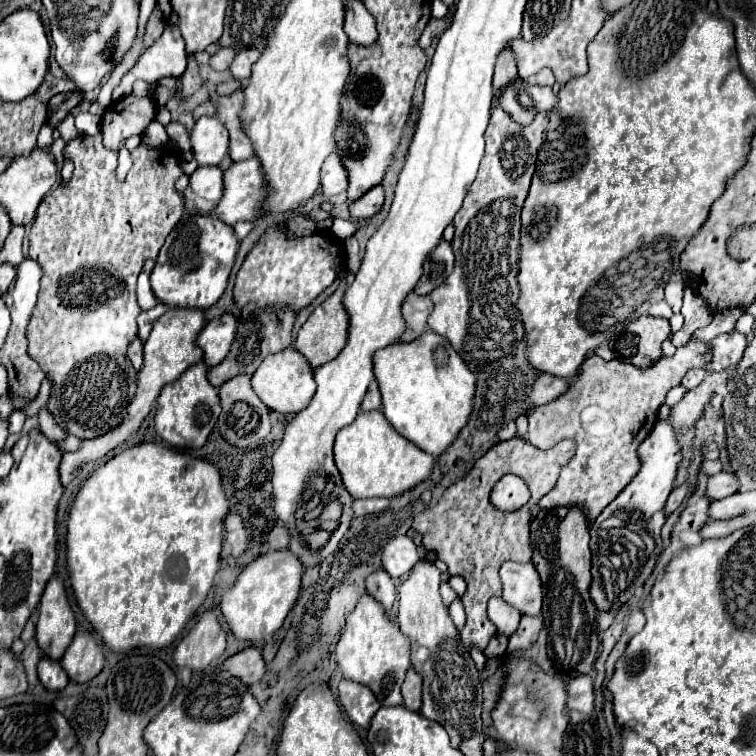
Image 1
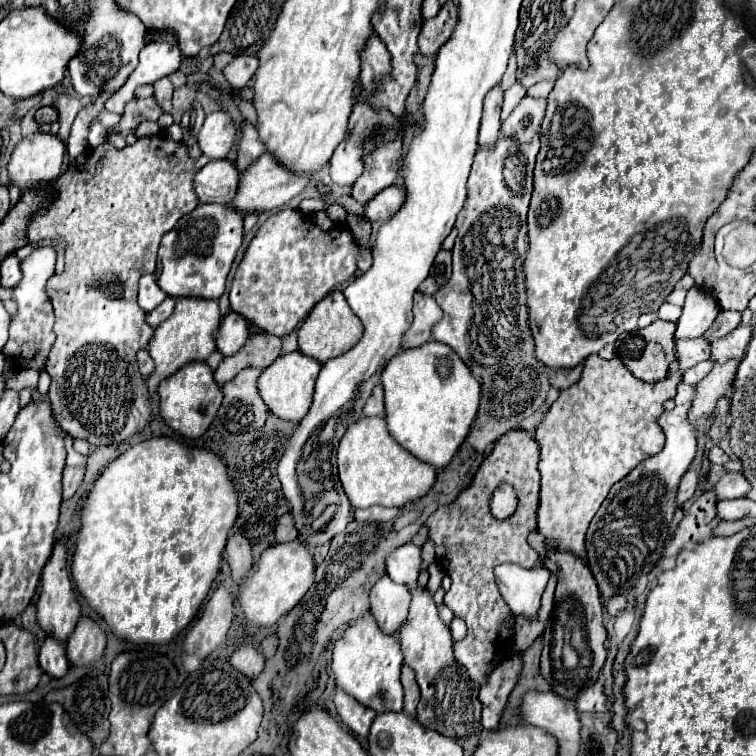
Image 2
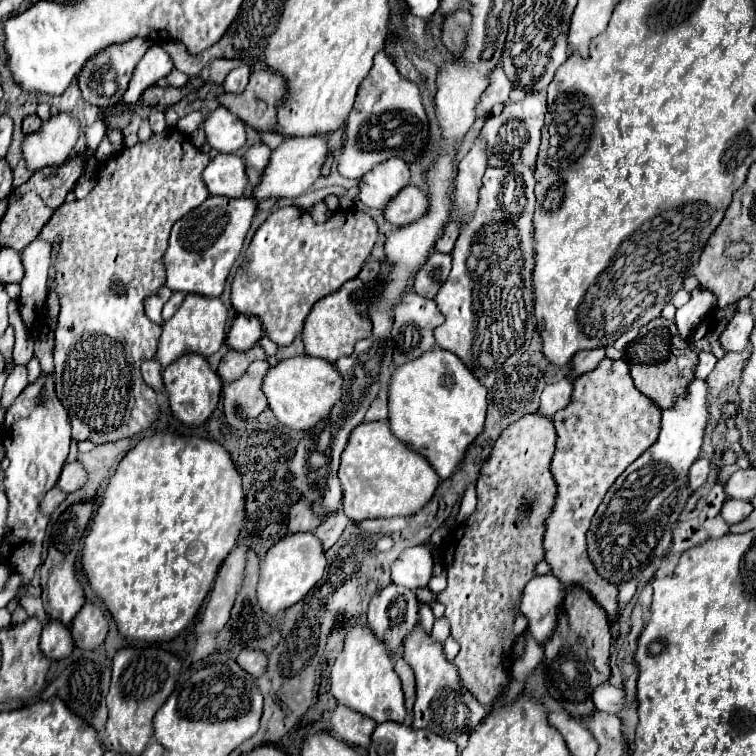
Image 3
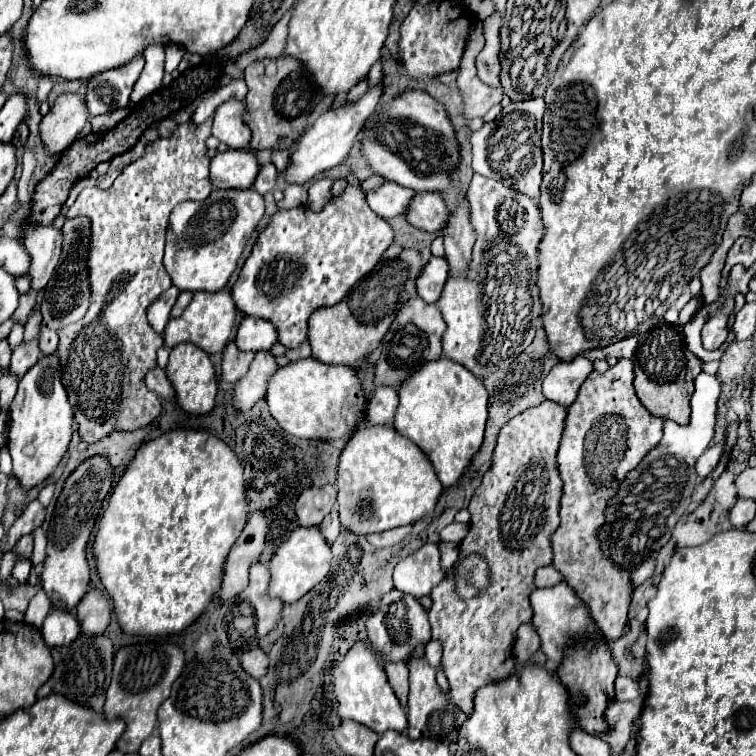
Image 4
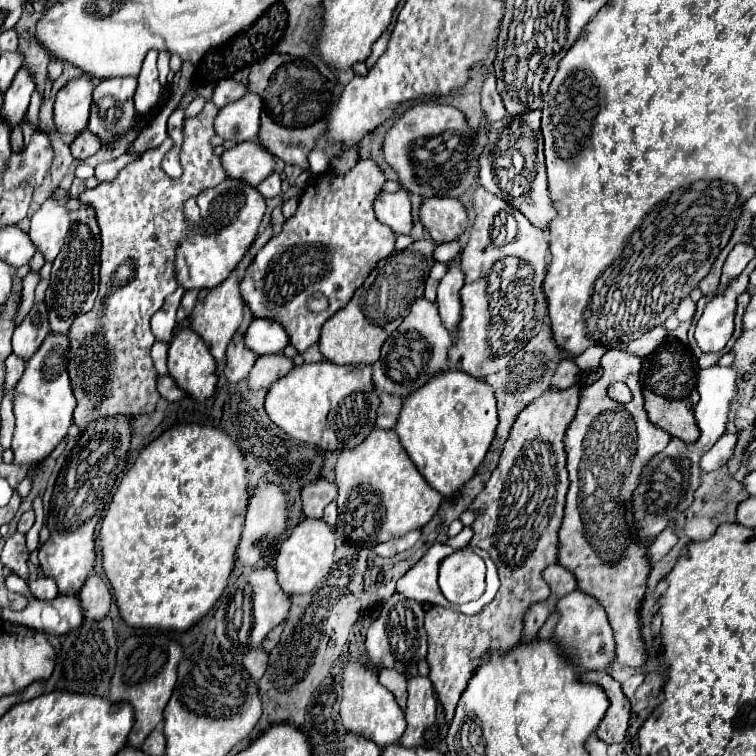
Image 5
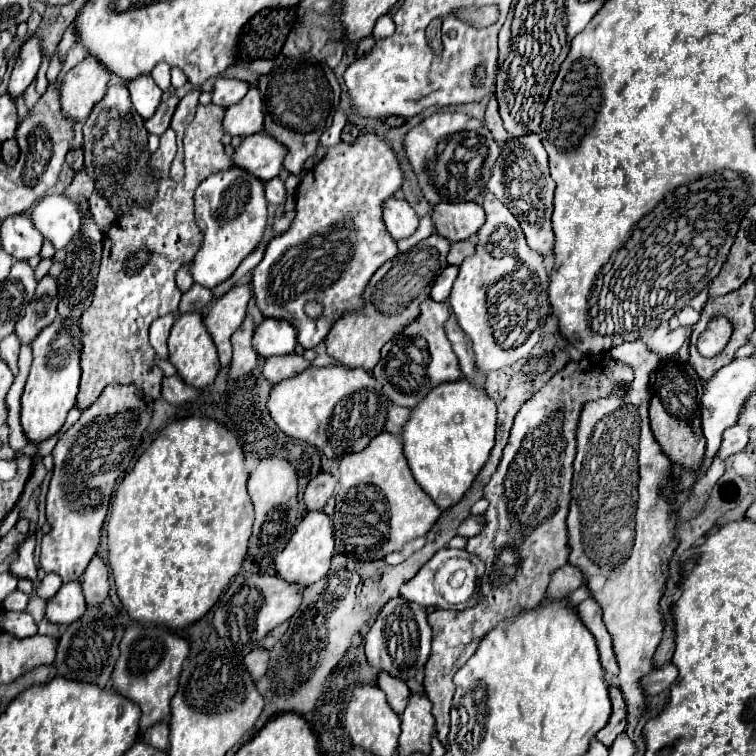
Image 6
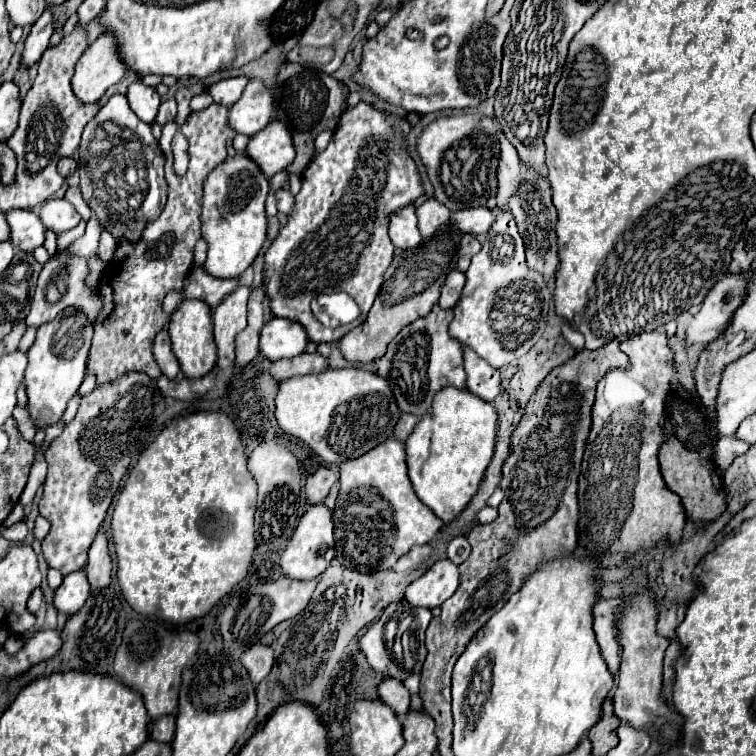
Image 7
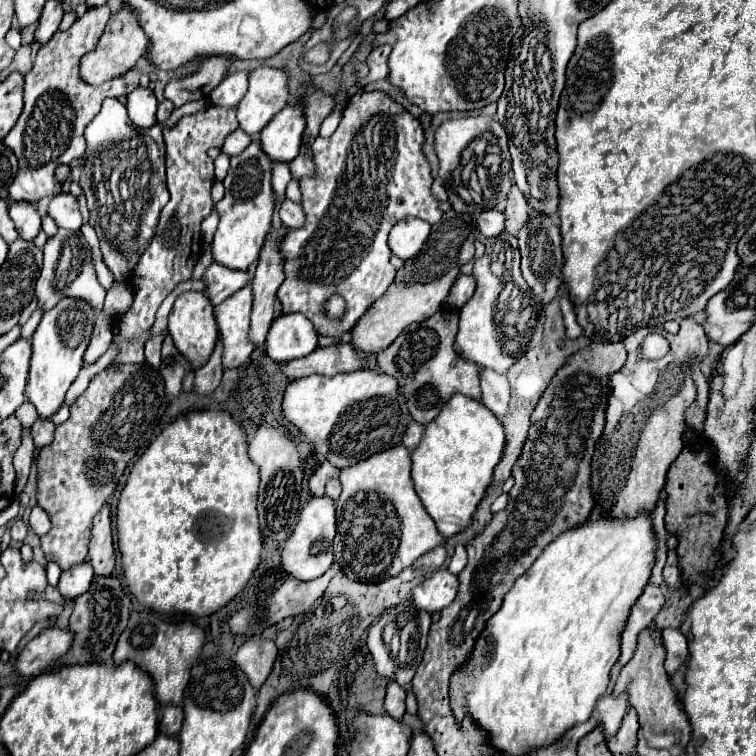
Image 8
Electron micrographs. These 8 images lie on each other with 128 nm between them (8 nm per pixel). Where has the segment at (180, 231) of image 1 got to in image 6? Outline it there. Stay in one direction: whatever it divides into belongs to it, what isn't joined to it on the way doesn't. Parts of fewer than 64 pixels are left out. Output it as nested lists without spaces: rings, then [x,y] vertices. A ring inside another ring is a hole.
[[[230,166],[224,172],[208,176],[196,188],[196,196],[208,198],[210,214],[200,224],[204,232],[204,244],[192,260],[192,278],[200,286],[214,288],[228,280],[236,272],[240,262],[256,250],[266,230],[268,202],[264,196],[264,182],[260,182],[256,176],[240,166]]]

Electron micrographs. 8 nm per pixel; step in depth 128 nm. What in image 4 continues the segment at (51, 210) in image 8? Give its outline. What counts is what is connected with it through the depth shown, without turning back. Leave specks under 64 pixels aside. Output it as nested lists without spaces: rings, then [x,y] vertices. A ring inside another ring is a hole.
[[[34,222],[24,234],[24,246],[32,258],[30,274],[32,274],[32,288],[44,288],[50,280],[60,252],[62,252],[62,228],[44,226]]]

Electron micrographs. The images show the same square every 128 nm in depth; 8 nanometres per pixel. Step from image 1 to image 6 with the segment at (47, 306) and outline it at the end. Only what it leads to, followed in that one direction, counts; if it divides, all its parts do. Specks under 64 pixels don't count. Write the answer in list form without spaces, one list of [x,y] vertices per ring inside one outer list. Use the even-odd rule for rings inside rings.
[[[198,106],[194,120],[184,134],[186,176],[182,182],[170,178],[170,162],[176,156],[176,144],[174,132],[168,128],[160,136],[160,148],[152,154],[152,166],[160,170],[156,200],[146,208],[132,208],[132,212],[118,218],[104,236],[94,300],[80,320],[84,330],[84,348],[80,356],[82,380],[78,392],[80,408],[90,406],[110,384],[136,384],[144,396],[152,400],[160,396],[164,374],[148,344],[148,328],[160,316],[178,316],[182,290],[176,286],[174,274],[182,262],[192,260],[202,248],[204,236],[194,222],[194,190],[210,174],[230,168],[232,164],[232,158],[226,156],[222,144],[222,118],[222,106]]]

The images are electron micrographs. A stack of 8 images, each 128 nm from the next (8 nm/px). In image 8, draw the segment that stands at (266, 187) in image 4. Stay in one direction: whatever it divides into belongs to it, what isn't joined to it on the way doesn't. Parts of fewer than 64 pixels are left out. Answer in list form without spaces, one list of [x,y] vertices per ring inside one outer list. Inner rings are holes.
[[[286,198],[282,202],[282,206],[280,206],[280,220],[288,228],[302,228],[304,226],[304,210],[302,210],[302,206]]]

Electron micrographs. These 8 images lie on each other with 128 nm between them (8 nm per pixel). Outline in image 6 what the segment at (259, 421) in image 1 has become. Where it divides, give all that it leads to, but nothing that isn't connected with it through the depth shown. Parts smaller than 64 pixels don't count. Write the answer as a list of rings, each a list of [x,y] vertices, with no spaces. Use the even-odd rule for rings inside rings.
[[[286,354],[286,356],[272,356],[266,358],[266,364],[262,368],[262,376],[272,382],[278,384],[286,378],[292,378],[296,374],[300,374],[302,370],[306,370],[310,366],[310,362],[304,356],[298,354]]]

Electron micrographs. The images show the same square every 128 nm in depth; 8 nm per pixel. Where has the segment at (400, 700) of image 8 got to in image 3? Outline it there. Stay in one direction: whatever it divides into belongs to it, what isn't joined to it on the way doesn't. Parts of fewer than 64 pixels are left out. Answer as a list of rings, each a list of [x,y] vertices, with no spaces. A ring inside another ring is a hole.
[[[402,658],[396,660],[394,670],[402,682],[402,690],[404,690],[404,698],[406,698],[406,710],[408,710],[408,714],[412,714],[412,706],[414,706],[414,698],[416,698],[416,694],[414,694],[414,672]]]

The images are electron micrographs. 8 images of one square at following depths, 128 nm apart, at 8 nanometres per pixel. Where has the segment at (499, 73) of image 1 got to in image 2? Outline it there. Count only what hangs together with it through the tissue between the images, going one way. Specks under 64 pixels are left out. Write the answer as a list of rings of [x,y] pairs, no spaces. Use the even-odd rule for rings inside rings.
[[[496,86],[484,98],[484,114],[480,122],[478,150],[488,150],[496,146],[498,132],[500,132],[500,104],[502,104],[502,90]]]

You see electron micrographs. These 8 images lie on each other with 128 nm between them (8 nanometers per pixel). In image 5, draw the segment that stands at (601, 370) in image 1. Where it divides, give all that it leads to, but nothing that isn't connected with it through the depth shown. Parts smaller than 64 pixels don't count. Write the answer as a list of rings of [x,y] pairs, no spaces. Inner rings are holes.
[[[608,348],[606,354],[602,356],[600,360],[600,366],[604,368],[604,374],[598,382],[594,382],[592,386],[584,386],[582,392],[580,392],[580,404],[578,404],[578,412],[572,420],[572,424],[568,426],[568,432],[566,432],[566,452],[568,452],[568,474],[570,474],[570,490],[568,490],[568,496],[566,496],[566,510],[564,510],[564,522],[562,522],[562,528],[560,528],[560,554],[558,554],[558,564],[562,564],[566,570],[570,570],[576,580],[578,580],[578,588],[582,592],[586,592],[588,596],[594,596],[606,610],[608,614],[608,620],[610,620],[610,626],[614,630],[614,638],[616,638],[616,654],[618,654],[618,662],[622,666],[628,666],[628,668],[642,668],[646,662],[648,662],[648,648],[646,648],[646,640],[642,636],[642,620],[640,620],[640,606],[642,606],[642,598],[646,594],[646,580],[650,576],[650,556],[648,556],[648,542],[644,542],[638,532],[634,532],[636,528],[636,518],[632,516],[632,494],[636,490],[636,484],[640,482],[640,472],[642,468],[652,460],[652,456],[656,456],[658,452],[662,452],[668,442],[670,442],[670,434],[656,428],[648,418],[646,418],[646,410],[644,410],[644,396],[642,396],[642,388],[640,388],[640,370],[642,370],[642,358],[638,358],[636,354],[630,354],[626,348]],[[614,380],[620,380],[620,382],[628,382],[630,390],[632,390],[632,402],[630,404],[618,404],[614,400],[610,400],[606,396],[606,386]],[[594,480],[594,516],[586,516],[586,528],[584,528],[584,522],[582,522],[582,514],[578,510],[578,504],[580,504],[580,482],[584,484],[592,484]]]

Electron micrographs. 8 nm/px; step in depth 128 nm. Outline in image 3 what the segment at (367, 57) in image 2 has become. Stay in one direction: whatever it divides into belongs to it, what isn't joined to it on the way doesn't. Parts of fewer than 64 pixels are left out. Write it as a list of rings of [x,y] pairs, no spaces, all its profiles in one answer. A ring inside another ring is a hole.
[[[384,52],[376,54],[374,66],[360,84],[354,108],[348,116],[348,130],[338,166],[340,174],[344,178],[360,178],[364,172],[370,172],[376,168],[376,164],[382,164],[382,160],[388,160],[392,156],[400,156],[406,164],[412,164],[422,154],[426,154],[428,142],[430,124],[418,86],[400,76]]]

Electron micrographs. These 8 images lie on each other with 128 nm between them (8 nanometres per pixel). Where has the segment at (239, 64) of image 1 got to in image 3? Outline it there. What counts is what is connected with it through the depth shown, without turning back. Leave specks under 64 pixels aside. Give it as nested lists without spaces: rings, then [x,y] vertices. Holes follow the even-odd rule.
[[[242,64],[240,68],[228,72],[228,76],[226,76],[224,84],[222,84],[224,92],[240,92],[240,90],[244,90],[248,86],[248,74],[250,74],[250,66],[246,66],[246,64]]]

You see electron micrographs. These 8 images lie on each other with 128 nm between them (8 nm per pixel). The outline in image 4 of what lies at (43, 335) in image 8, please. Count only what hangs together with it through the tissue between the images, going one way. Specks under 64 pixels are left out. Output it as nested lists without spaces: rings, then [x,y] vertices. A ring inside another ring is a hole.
[[[56,352],[52,356],[40,356],[34,368],[30,368],[30,372],[20,378],[18,392],[10,404],[8,416],[10,432],[6,446],[14,464],[12,474],[24,488],[32,488],[54,472],[60,458],[68,450],[72,436],[72,406],[60,380],[60,358]]]

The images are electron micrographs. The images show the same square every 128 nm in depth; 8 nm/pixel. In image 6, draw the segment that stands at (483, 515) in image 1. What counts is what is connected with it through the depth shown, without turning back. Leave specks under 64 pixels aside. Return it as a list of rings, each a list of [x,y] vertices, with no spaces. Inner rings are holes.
[[[608,352],[596,356],[584,356],[582,360],[570,360],[566,368],[556,372],[550,382],[540,388],[516,414],[514,426],[510,430],[510,440],[504,448],[502,462],[494,472],[492,480],[484,488],[484,498],[490,502],[486,510],[486,528],[468,540],[466,550],[472,556],[478,556],[486,570],[478,582],[478,604],[460,612],[454,610],[434,610],[428,616],[428,624],[432,628],[432,652],[424,666],[424,692],[432,702],[432,714],[436,718],[438,740],[448,752],[448,726],[450,726],[450,704],[454,696],[452,676],[456,670],[470,658],[474,644],[480,642],[484,632],[492,630],[500,620],[516,614],[522,608],[532,608],[542,602],[546,596],[546,588],[550,584],[550,576],[568,562],[570,546],[568,546],[568,528],[566,516],[570,506],[570,486],[572,486],[572,460],[576,456],[576,428],[580,420],[580,412],[586,402],[608,396],[616,384],[630,384],[634,378],[632,368],[628,364],[618,364],[608,356]]]

